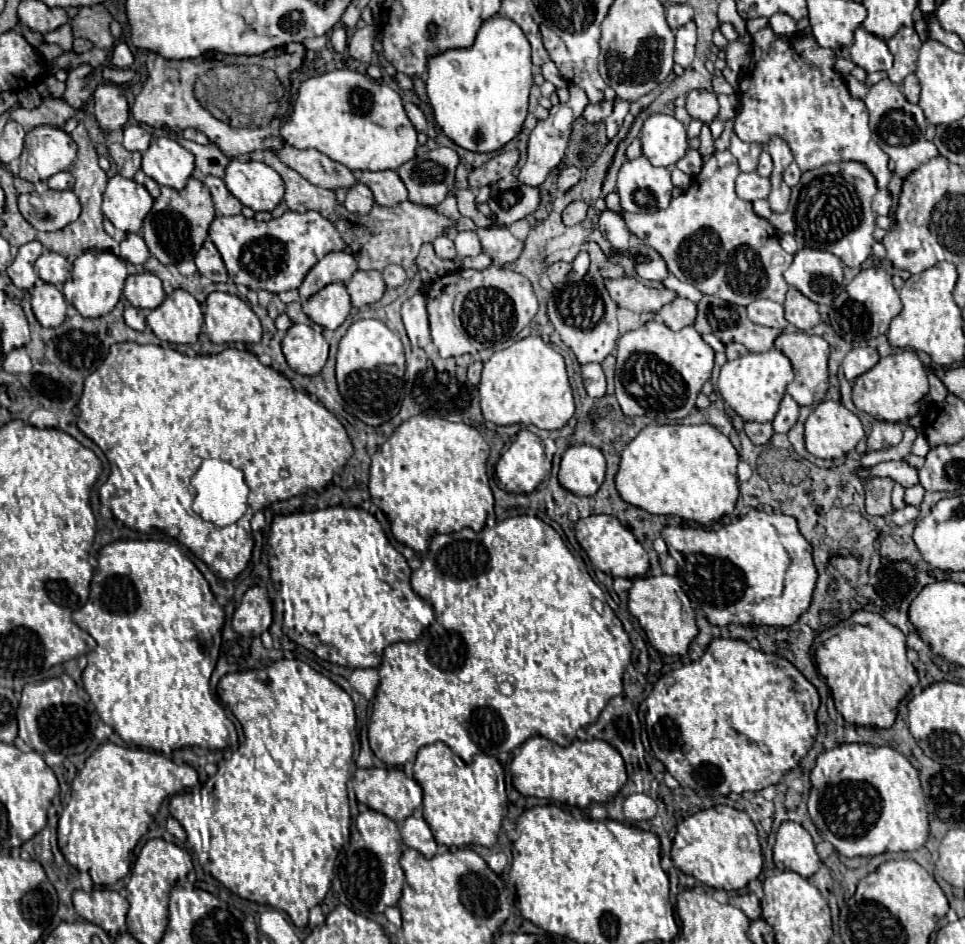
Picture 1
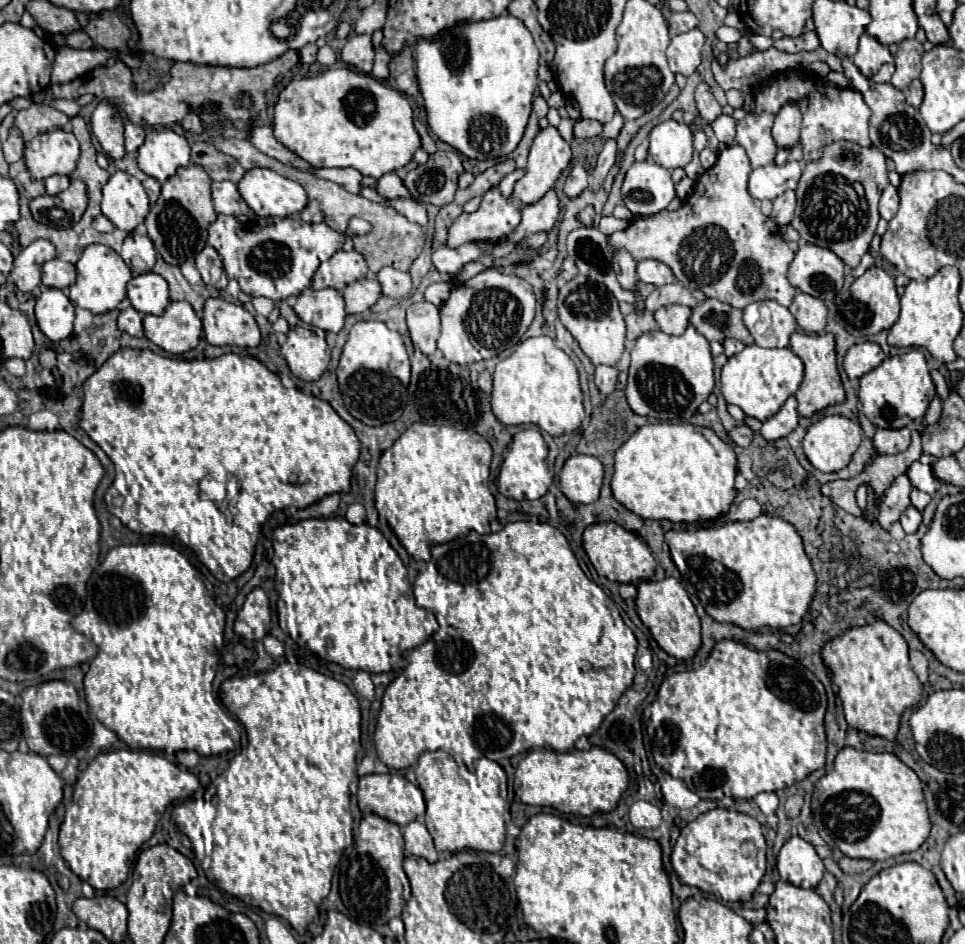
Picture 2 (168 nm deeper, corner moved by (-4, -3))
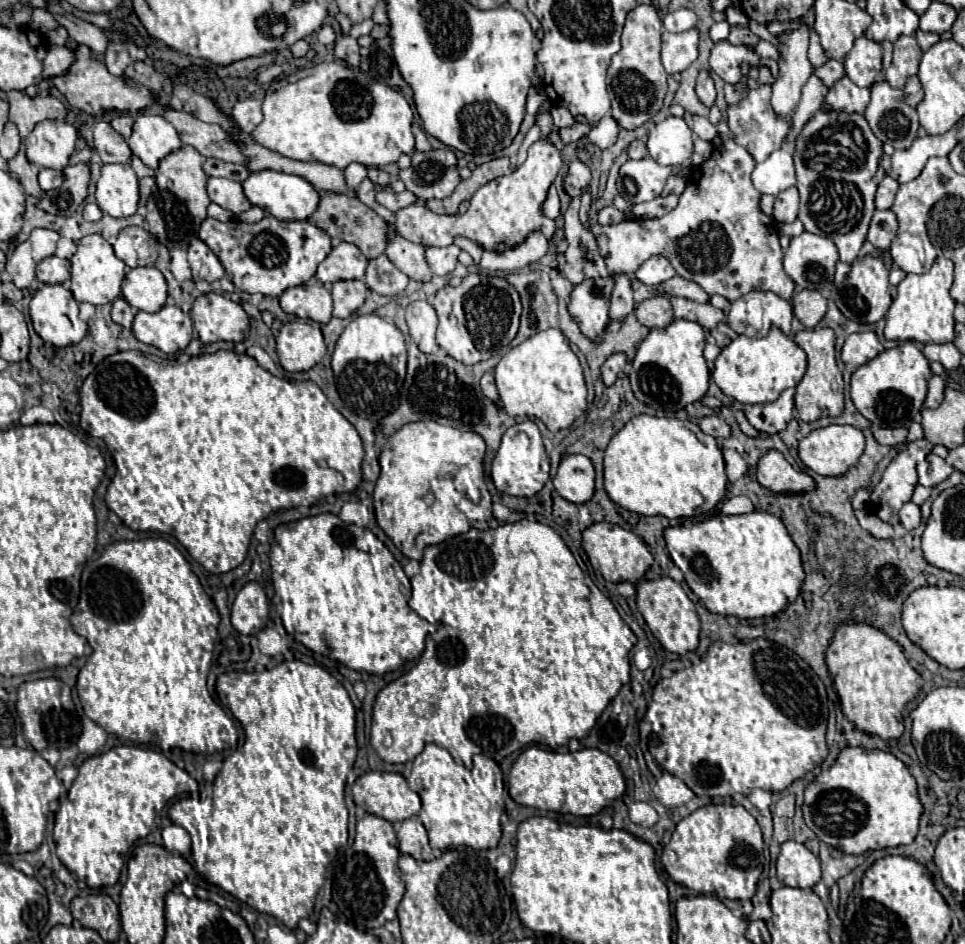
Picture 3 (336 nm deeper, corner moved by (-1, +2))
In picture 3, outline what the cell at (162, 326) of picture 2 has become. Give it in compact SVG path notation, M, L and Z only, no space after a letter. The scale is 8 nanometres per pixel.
M164 306L154 314L138 312L132 322L132 332L140 342L156 346L164 354L176 354L190 344L194 328L190 316L178 306Z

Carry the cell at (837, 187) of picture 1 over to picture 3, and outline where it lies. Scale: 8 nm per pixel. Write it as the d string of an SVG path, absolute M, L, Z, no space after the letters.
M822 108L804 124L794 148L796 188L800 192L798 218L808 232L830 238L840 252L840 260L852 264L866 240L868 224L876 210L874 194L878 180L872 178L880 166L882 142L868 128L862 114Z

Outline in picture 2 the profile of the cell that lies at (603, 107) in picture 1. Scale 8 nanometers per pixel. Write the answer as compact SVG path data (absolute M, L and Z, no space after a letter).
M581 119L581 121L577 121L577 123L575 123L573 133L575 133L575 137L579 137L579 139L597 137L597 135L601 135L601 133L603 133L603 123L593 121L593 119Z

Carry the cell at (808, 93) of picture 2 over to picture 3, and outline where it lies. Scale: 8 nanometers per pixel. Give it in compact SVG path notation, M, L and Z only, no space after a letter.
M842 76L828 92L826 96L826 106L834 110L844 110L844 112L858 112L862 114L864 108L868 106L870 100L870 90L868 88L858 88L852 84L848 76Z

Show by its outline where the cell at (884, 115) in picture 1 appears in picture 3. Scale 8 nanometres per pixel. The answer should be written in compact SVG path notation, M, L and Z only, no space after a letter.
M876 82L870 90L872 98L864 116L872 132L896 150L908 148L920 126L916 110L904 102L904 92L892 88L888 82Z

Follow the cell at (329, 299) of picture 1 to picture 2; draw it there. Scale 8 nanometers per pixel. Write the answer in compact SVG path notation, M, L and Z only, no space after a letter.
M305 289L293 309L301 321L331 333L341 331L347 317L343 295L335 289L321 289L317 293L313 289Z

